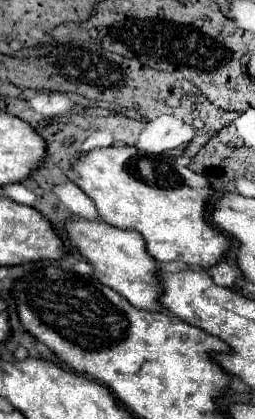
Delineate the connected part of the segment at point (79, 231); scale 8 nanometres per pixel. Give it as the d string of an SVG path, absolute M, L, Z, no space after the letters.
M81 216L65 218L65 232L69 242L79 254L93 266L93 274L99 282L113 288L127 298L135 308L159 310L159 284L155 282L155 260L145 252L143 236L137 230L121 230L103 220L87 220Z

